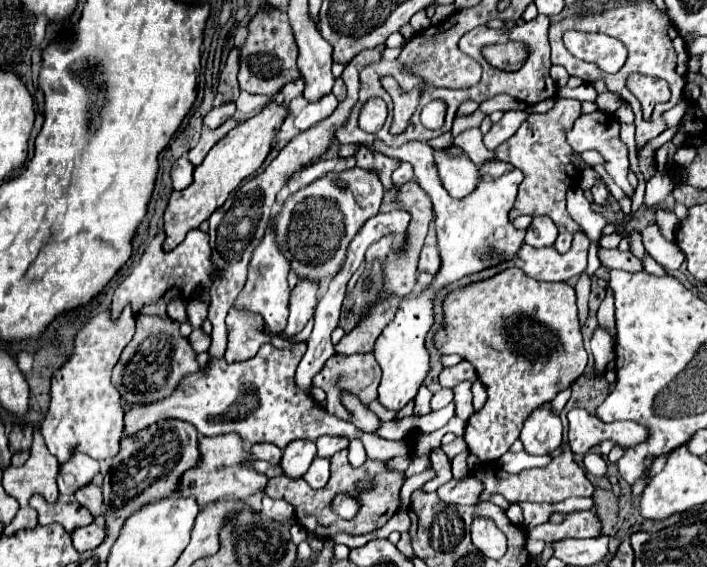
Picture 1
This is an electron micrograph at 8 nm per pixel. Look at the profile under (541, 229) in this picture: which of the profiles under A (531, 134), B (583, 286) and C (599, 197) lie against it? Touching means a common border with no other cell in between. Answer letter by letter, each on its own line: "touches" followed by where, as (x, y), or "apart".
A: touches (547, 217)
B: apart
C: apart

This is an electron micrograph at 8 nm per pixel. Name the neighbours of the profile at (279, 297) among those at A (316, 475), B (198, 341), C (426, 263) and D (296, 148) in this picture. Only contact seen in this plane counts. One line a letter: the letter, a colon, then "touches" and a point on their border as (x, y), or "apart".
A: apart
B: apart
C: apart
D: touches (247, 265)

